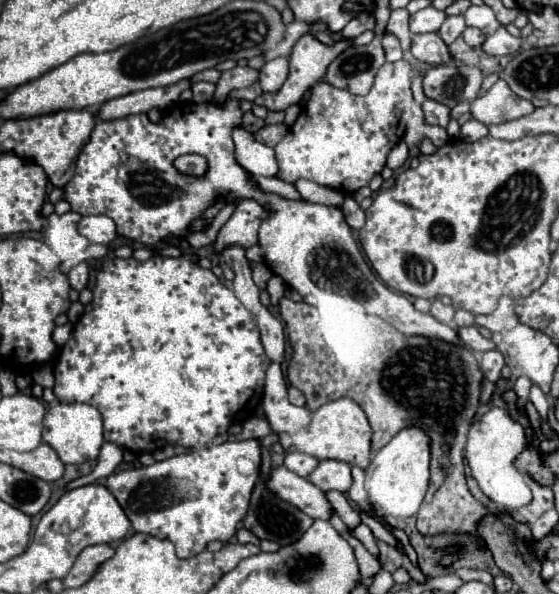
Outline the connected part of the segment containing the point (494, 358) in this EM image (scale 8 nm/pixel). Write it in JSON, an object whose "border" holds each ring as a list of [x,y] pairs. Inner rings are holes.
{"border":[[[494,350],[494,352],[484,352],[480,356],[480,368],[484,372],[484,376],[490,380],[490,382],[496,382],[500,378],[500,370],[504,366],[504,356]]]}

